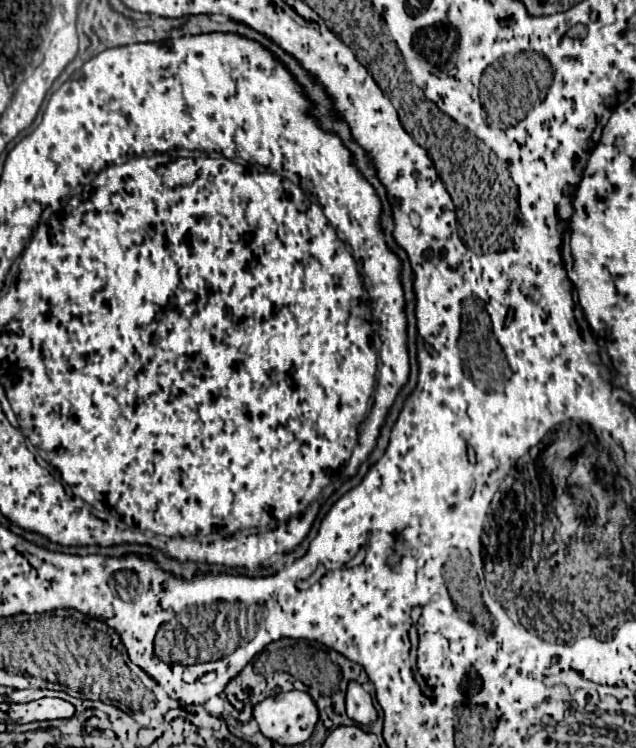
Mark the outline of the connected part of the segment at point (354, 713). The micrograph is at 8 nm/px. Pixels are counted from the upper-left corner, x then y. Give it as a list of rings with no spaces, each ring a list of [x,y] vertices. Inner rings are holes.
[[[358,683],[348,685],[346,711],[348,711],[348,717],[360,725],[370,725],[376,721],[376,709],[372,703],[372,697]]]

